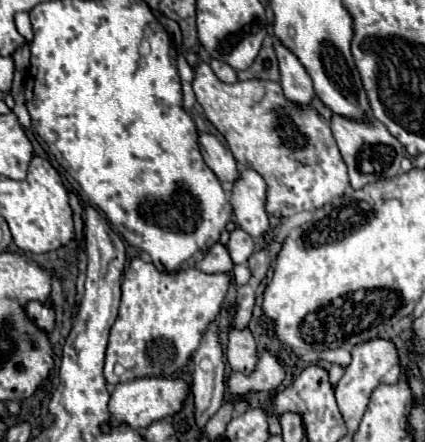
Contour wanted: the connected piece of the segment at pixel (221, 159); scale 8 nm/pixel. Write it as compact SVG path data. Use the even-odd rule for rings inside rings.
M199 133L199 149L207 167L217 175L219 181L233 183L239 177L235 157L215 135Z

